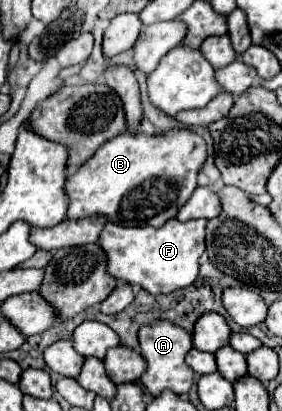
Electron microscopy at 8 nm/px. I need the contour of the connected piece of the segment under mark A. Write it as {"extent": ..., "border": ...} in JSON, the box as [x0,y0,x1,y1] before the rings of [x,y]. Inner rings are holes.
{"extent":[138,319,194,395],"border":[[[158,319],[150,325],[144,325],[138,331],[138,343],[140,343],[142,357],[148,361],[148,369],[142,375],[142,383],[152,395],[160,395],[164,389],[170,389],[176,395],[184,395],[190,391],[194,383],[194,371],[184,363],[184,357],[192,349],[192,335],[186,329],[166,319]]]}

